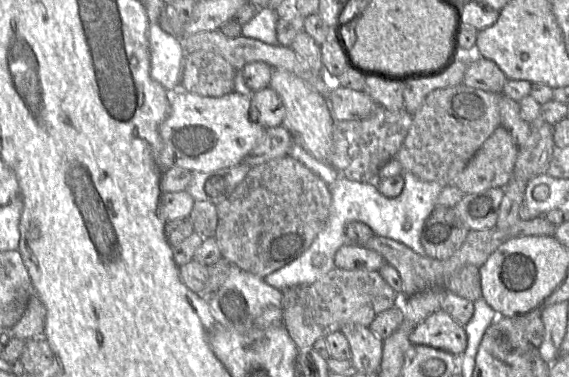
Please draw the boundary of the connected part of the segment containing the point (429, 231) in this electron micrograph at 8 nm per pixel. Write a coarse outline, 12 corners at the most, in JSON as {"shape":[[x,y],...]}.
{"shape":[[436,205],[421,233],[425,255],[450,258],[468,232],[454,207]]}

